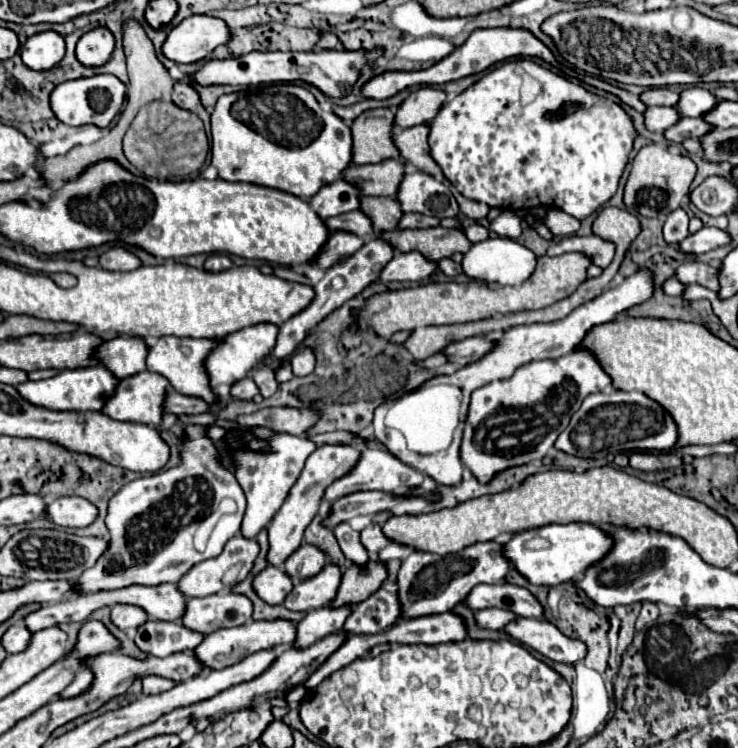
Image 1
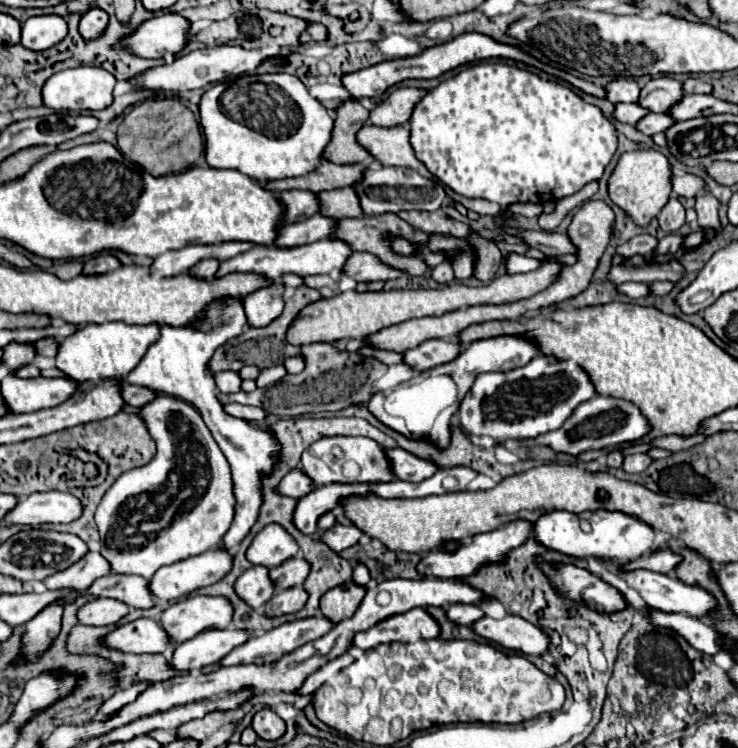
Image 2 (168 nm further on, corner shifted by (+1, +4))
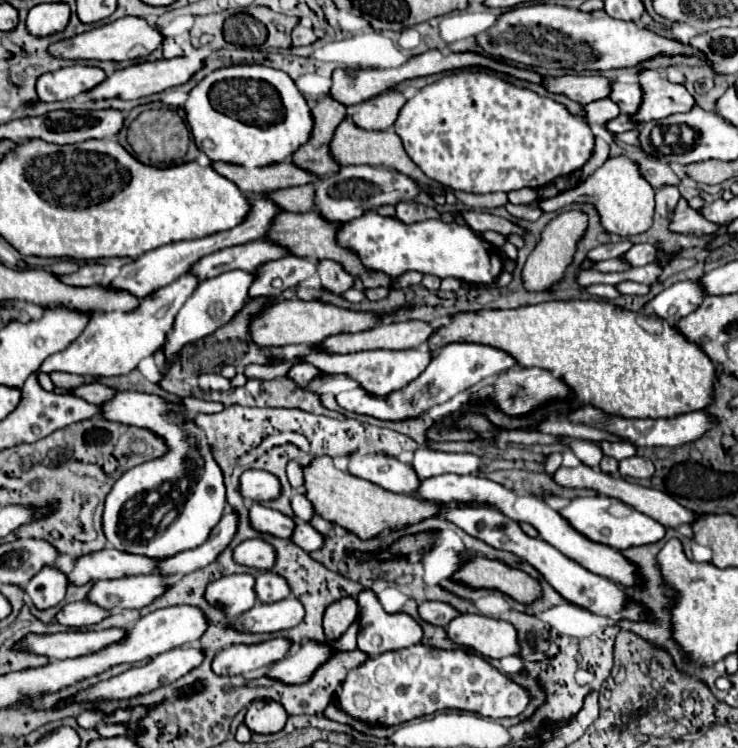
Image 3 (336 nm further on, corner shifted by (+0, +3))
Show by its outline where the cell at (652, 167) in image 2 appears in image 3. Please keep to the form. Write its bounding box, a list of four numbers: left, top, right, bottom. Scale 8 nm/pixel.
[533,157,655,237]

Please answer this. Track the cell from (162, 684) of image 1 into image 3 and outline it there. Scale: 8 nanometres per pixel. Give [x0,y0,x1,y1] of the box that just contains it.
[77,711,99,729]

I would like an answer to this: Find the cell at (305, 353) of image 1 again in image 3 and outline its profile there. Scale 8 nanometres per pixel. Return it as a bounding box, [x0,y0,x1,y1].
[287,361,323,385]

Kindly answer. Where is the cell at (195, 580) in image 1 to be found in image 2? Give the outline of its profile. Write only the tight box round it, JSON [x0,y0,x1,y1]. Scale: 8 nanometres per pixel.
[150,546,234,600]

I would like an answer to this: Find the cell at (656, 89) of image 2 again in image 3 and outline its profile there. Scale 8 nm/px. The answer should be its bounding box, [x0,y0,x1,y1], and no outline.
[609,81,641,113]

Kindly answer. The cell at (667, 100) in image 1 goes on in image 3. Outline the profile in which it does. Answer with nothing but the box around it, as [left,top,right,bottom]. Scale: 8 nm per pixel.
[541,75,611,103]

